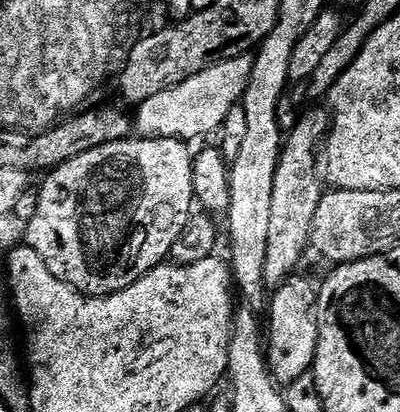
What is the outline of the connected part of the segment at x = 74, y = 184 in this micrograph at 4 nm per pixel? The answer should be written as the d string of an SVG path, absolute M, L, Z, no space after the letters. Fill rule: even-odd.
M121 137L112 139L108 143L98 145L78 157L68 159L64 163L51 168L40 187L40 200L36 203L36 212L28 219L27 246L33 247L48 261L48 268L57 275L69 287L84 292L87 296L112 295L115 291L126 289L136 283L143 275L150 273L161 263L169 258L172 246L179 244L183 237L183 231L187 227L189 219L194 214L194 204L197 202L192 180L193 152L188 152L189 144L179 137L135 137L128 139Z

